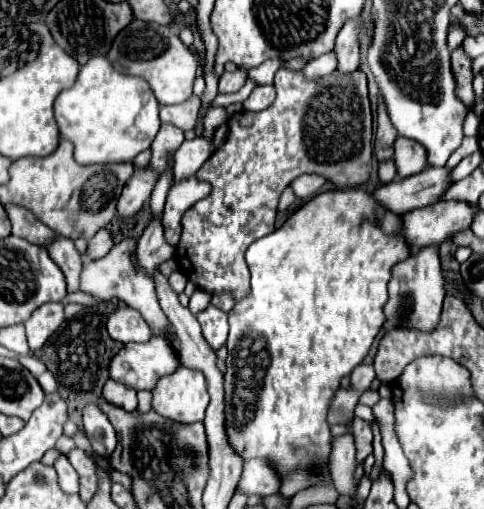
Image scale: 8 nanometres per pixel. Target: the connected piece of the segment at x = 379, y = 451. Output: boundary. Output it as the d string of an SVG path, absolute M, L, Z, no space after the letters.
M375 421L371 423L371 431L373 431L373 451L375 451L375 467L371 471L371 479L375 479L383 465L383 445L381 445L381 433L379 433L379 427Z

